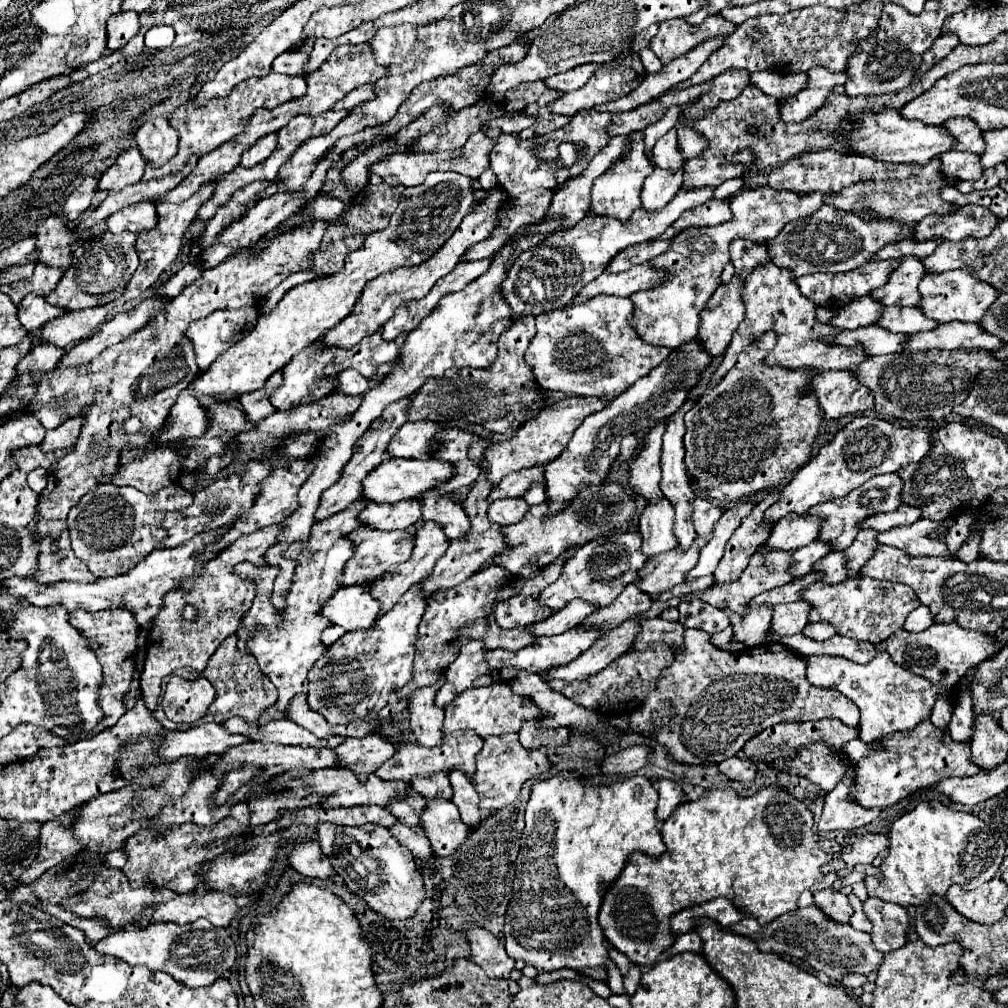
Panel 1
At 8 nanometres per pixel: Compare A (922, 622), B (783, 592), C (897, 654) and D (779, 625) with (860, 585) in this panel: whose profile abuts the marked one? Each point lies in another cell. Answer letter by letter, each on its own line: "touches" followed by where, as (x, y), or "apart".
A: touches (908, 615)
B: touches (808, 585)
C: touches (890, 635)
D: touches (809, 606)

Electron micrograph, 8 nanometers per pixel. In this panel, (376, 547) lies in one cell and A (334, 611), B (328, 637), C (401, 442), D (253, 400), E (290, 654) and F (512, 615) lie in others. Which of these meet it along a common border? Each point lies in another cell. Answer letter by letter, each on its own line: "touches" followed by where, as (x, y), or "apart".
A: touches (356, 585)
B: apart
C: apart
D: apart
E: touches (351, 555)
F: apart

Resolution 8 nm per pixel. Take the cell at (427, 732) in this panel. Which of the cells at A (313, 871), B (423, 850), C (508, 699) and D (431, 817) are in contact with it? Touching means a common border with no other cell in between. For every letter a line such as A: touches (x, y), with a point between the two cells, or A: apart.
A: apart
B: apart
C: touches (443, 722)
D: apart

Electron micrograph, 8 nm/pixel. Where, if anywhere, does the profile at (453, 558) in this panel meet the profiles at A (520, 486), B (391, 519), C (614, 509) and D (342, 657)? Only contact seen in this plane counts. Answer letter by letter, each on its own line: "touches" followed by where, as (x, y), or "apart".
A: touches (488, 494)
B: apart
C: touches (505, 544)
D: touches (421, 590)

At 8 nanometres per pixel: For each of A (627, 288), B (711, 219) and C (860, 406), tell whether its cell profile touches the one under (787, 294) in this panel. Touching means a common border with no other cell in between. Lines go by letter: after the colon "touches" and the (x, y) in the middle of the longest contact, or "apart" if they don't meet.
A: apart
B: apart
C: touches (833, 370)

